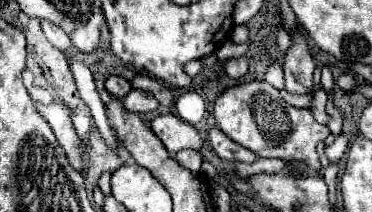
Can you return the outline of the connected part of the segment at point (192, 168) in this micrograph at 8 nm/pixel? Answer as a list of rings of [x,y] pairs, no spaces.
[[[181,150],[173,156],[177,160],[177,164],[181,164],[183,168],[187,168],[189,172],[195,172],[195,174],[201,174],[201,154],[199,152],[193,152],[193,150]]]

